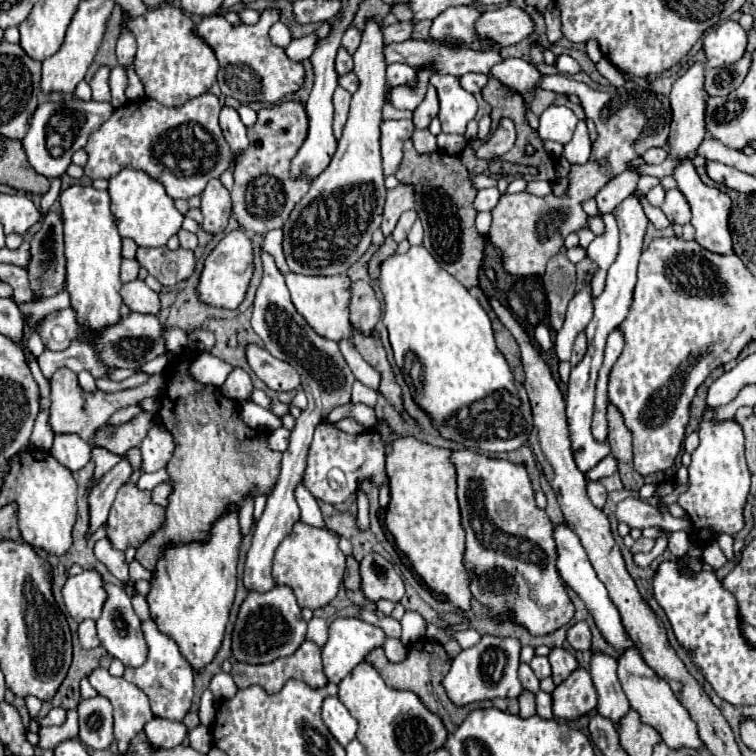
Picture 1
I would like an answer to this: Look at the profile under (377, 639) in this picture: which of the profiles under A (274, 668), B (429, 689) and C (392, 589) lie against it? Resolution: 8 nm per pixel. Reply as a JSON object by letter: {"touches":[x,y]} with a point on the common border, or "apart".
{"A":{"touches":[323,665]},"B":{"touches":[371,651]},"C":"apart"}

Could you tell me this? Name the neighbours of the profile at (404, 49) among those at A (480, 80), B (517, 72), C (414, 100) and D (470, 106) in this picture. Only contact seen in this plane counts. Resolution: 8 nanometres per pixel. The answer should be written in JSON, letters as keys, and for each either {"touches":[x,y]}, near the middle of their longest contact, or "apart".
{"A":{"touches":[473,72]},"B":{"touches":[494,64]},"C":{"touches":[425,70]},"D":{"touches":[445,74]}}

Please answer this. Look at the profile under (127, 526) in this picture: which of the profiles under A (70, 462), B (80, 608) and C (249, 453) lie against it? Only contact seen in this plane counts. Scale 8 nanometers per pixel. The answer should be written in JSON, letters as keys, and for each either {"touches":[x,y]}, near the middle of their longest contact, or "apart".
{"A":"apart","B":"apart","C":{"touches":[158,530]}}

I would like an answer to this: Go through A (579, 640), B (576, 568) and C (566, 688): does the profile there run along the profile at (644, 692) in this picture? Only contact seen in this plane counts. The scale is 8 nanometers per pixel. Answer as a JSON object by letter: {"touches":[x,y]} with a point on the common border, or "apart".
{"A":"apart","B":{"touches":[627,650]},"C":"apart"}

